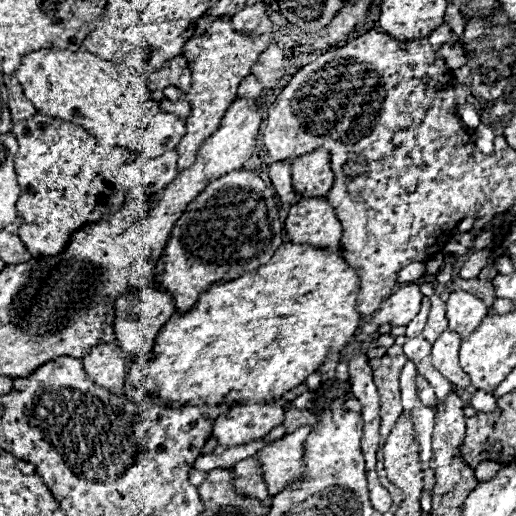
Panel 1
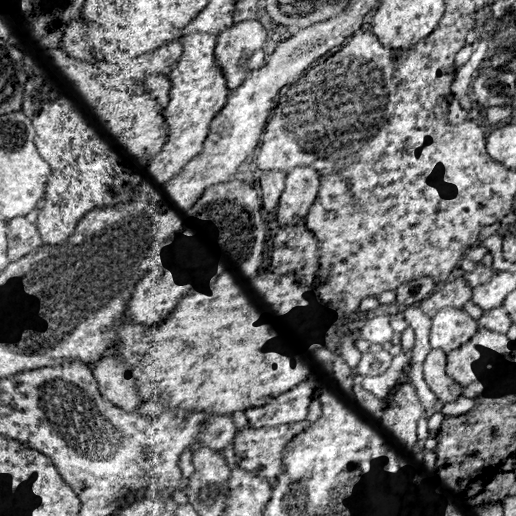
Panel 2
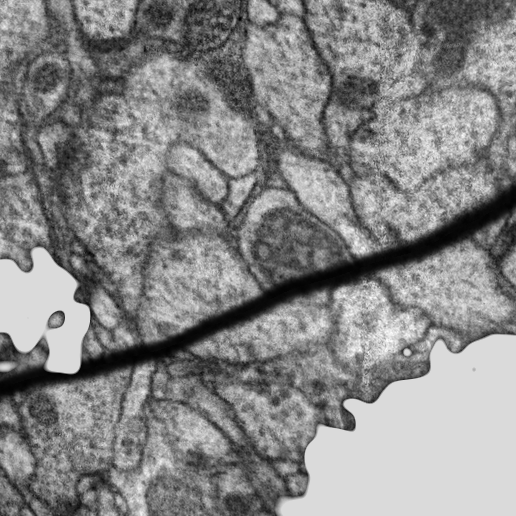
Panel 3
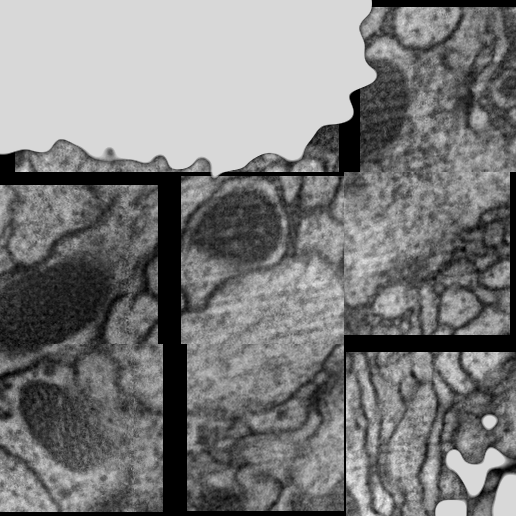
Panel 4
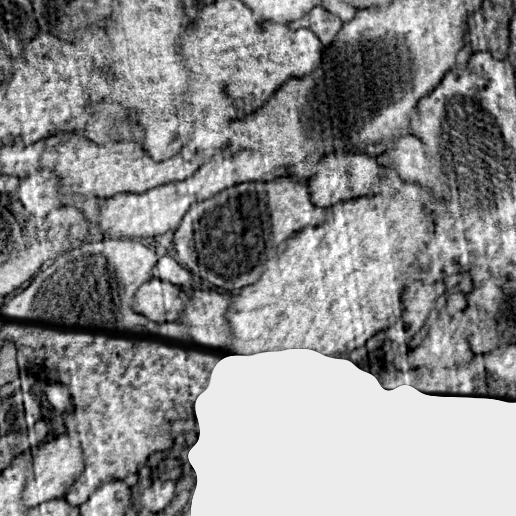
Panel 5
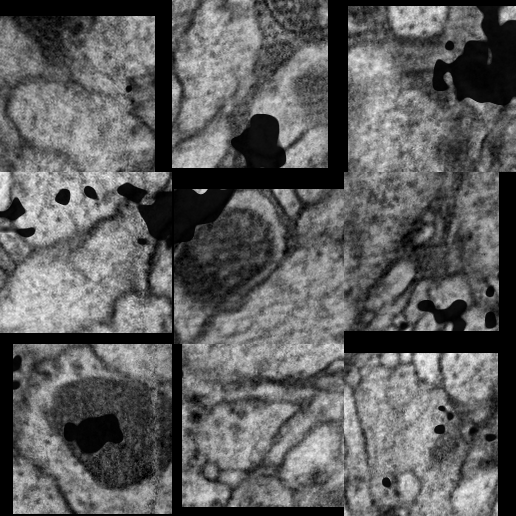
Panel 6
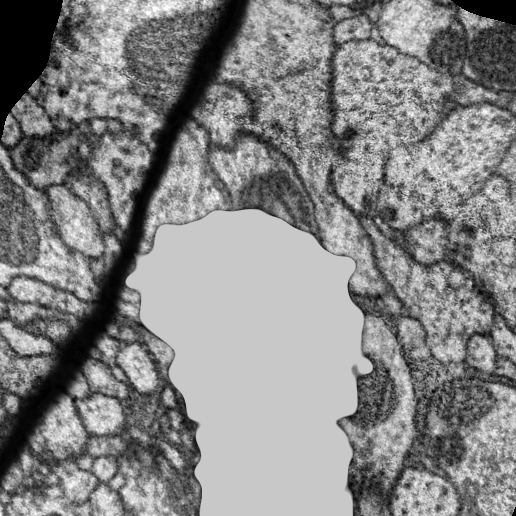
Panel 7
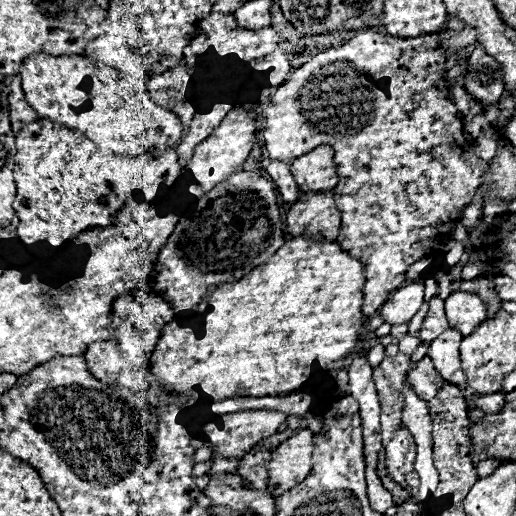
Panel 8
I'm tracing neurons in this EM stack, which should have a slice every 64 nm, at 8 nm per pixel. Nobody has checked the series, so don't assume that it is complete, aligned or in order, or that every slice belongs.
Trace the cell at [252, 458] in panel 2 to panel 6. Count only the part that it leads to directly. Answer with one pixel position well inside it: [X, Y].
[311, 462]

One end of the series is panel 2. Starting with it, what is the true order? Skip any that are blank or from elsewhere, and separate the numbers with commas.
2, 4, 5, 1, 8, 7, 6, 3

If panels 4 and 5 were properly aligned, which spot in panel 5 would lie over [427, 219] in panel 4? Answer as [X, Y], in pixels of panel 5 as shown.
[177, 398]

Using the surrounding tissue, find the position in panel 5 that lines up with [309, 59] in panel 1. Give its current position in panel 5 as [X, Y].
[49, 258]

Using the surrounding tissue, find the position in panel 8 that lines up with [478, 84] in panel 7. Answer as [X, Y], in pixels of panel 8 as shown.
[11, 113]

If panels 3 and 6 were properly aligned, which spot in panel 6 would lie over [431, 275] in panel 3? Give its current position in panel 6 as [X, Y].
[74, 289]

